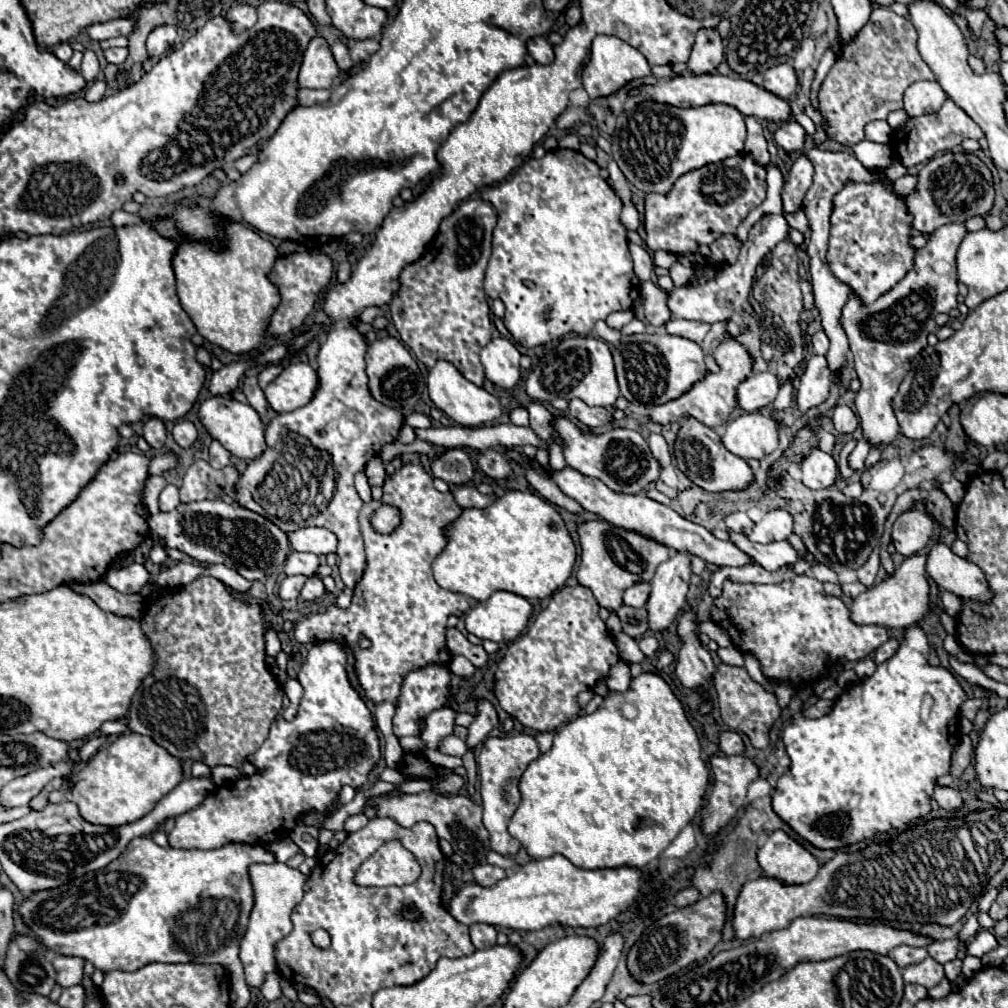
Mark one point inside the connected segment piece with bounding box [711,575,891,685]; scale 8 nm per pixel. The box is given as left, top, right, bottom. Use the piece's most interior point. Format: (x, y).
(793, 628)

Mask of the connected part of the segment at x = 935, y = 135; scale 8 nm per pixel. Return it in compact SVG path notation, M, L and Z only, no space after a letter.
M947 99L937 113L923 115L921 119L909 119L901 129L897 129L897 139L895 139L893 147L895 147L897 157L903 163L903 167L911 169L919 163L925 163L939 151L947 151L947 149L953 149L955 145L961 145L963 139L969 139L969 137L981 139L983 135L985 135L983 129L963 109L959 109L951 99Z

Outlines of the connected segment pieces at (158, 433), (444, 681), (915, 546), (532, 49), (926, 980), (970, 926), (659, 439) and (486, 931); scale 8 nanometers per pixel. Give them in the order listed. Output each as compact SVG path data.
M149 419L143 427L143 439L153 447L153 449L163 449L167 437L167 429L161 419Z
M427 665L419 671L413 671L405 677L403 681L403 689L401 689L401 697L395 709L395 717L393 717L393 733L397 739L405 737L405 735L421 735L419 731L419 717L429 715L433 709L443 707L449 701L449 693L451 693L451 675L447 667L441 665Z
M915 501L909 511L901 513L893 523L893 545L897 553L909 557L925 551L933 537L935 521L925 509L925 501Z
M533 37L527 41L527 51L537 63L551 63L553 61L553 49L545 41L545 37Z
M927 957L921 963L909 965L909 967L903 969L905 983L917 983L917 985L923 985L927 989L939 985L943 977L945 977L943 975L943 965L937 963L933 957Z
M971 915L969 919L967 919L967 923L963 925L963 929L961 929L961 933L959 933L959 941L961 941L961 949L959 949L959 957L963 959L965 957L965 941L971 937L971 935L975 935L979 931L979 923L977 917L975 915Z
M651 433L649 439L647 439L653 455L659 459L661 467L667 467L671 463L671 453L669 453L669 447L667 447L667 441L663 435L657 435L657 433Z
M475 923L469 927L471 933L471 941L477 949L483 947L493 947L497 943L497 929L491 925L483 925L483 923Z

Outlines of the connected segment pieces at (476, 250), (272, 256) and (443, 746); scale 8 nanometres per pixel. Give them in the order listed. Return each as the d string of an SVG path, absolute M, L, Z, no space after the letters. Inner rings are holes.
M483 199L463 201L457 211L443 219L427 253L403 269L401 291L391 301L393 325L401 341L419 361L427 365L445 359L453 363L467 381L479 387L485 383L479 351L491 339L491 317L483 293L483 279L491 255L491 233L495 223L497 213L491 203Z
M227 221L225 239L227 247L219 253L209 249L207 243L179 245L173 257L177 295L197 331L207 341L243 355L263 345L271 315L281 301L279 287L271 281L271 269L279 253L271 241L233 221Z
M451 734L439 743L439 751L441 753L449 753L449 755L457 755L457 757L463 757L463 753L467 751L467 743L454 734Z

